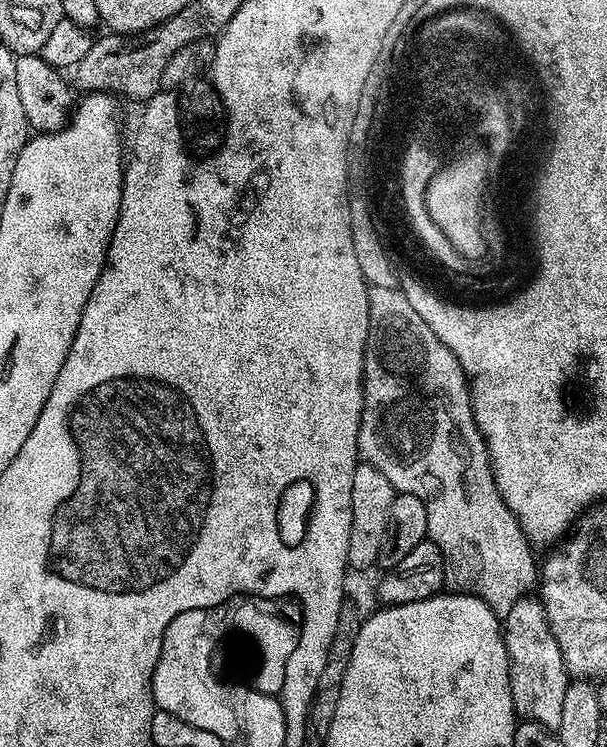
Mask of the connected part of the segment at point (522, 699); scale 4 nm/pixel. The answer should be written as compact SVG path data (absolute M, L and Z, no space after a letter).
M525 598L515 603L502 617L502 635L510 666L510 694L517 717L549 730L559 730L562 702L566 698L570 677L539 599Z

